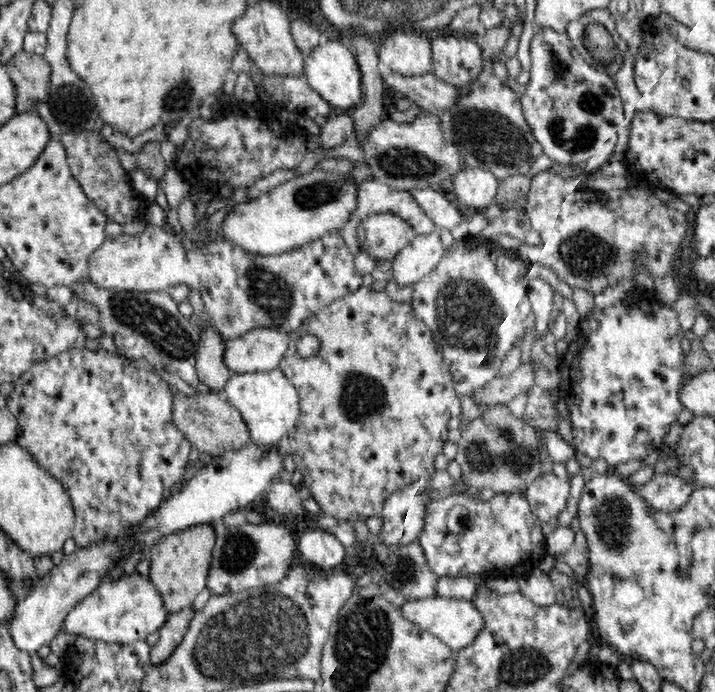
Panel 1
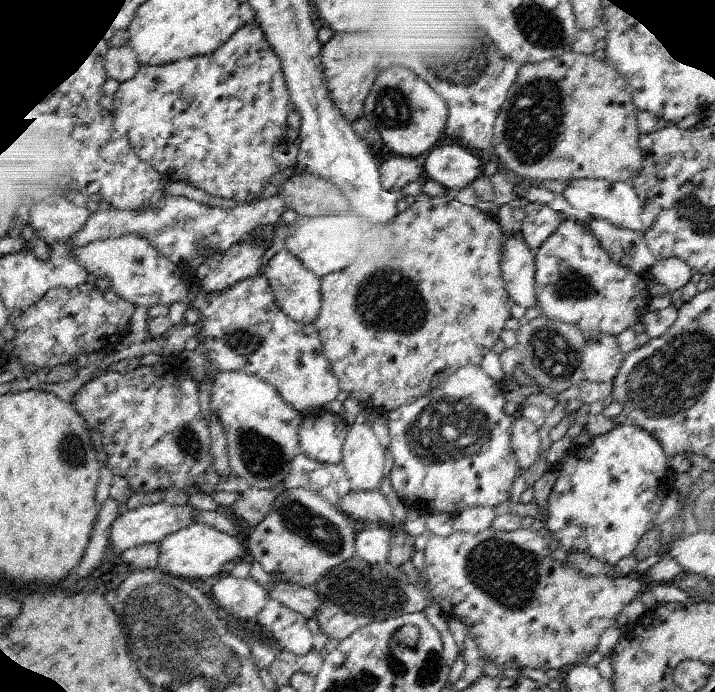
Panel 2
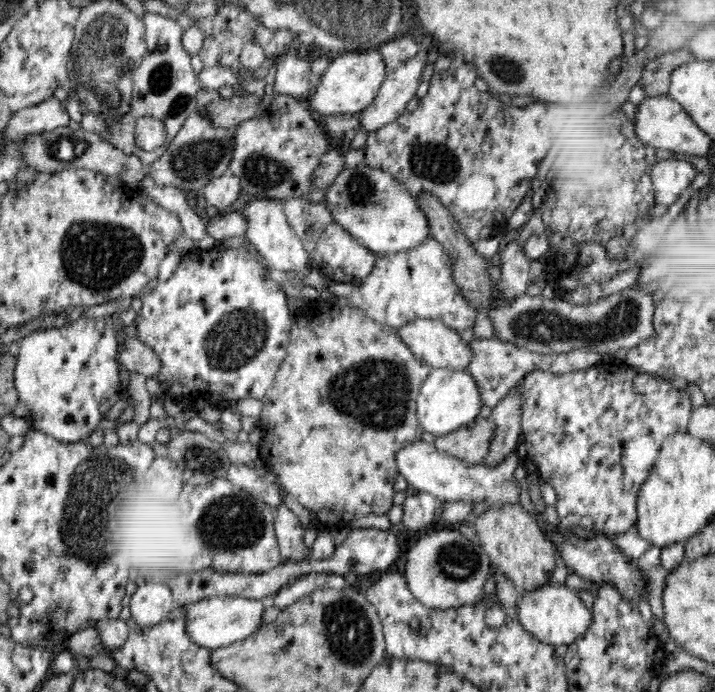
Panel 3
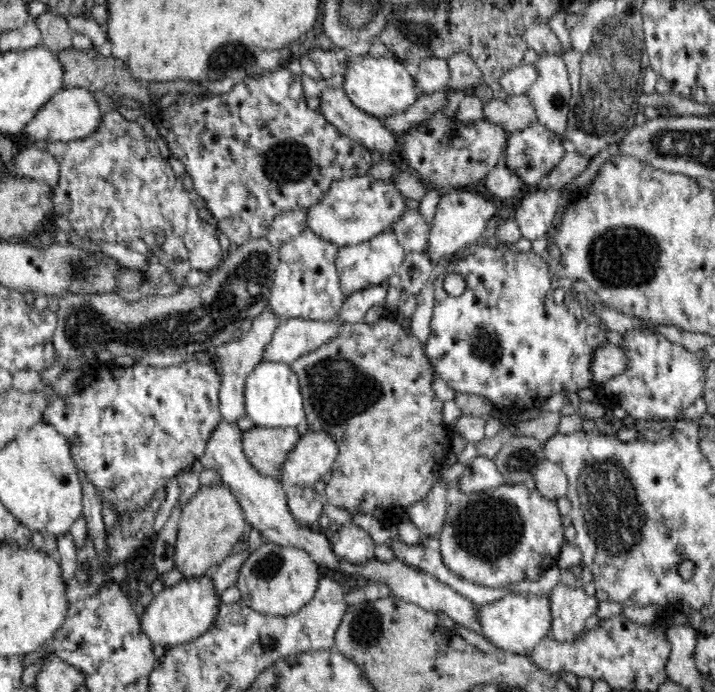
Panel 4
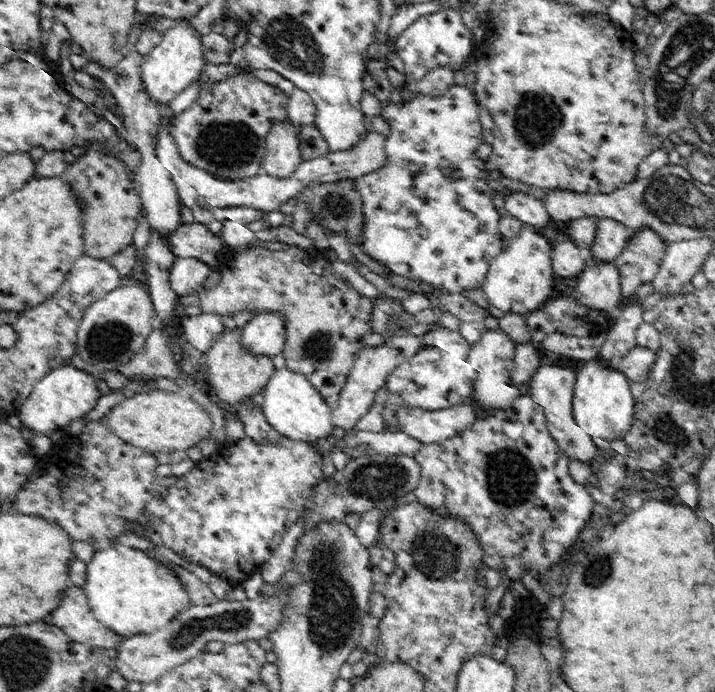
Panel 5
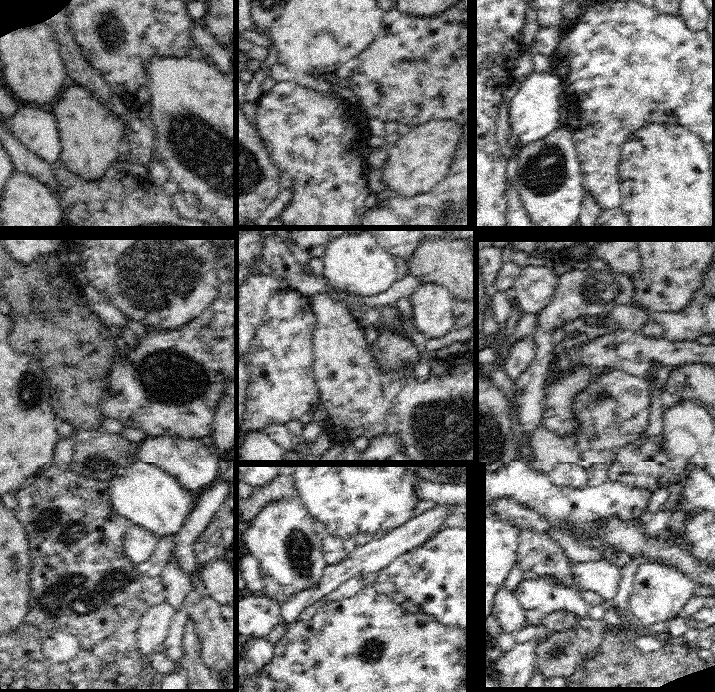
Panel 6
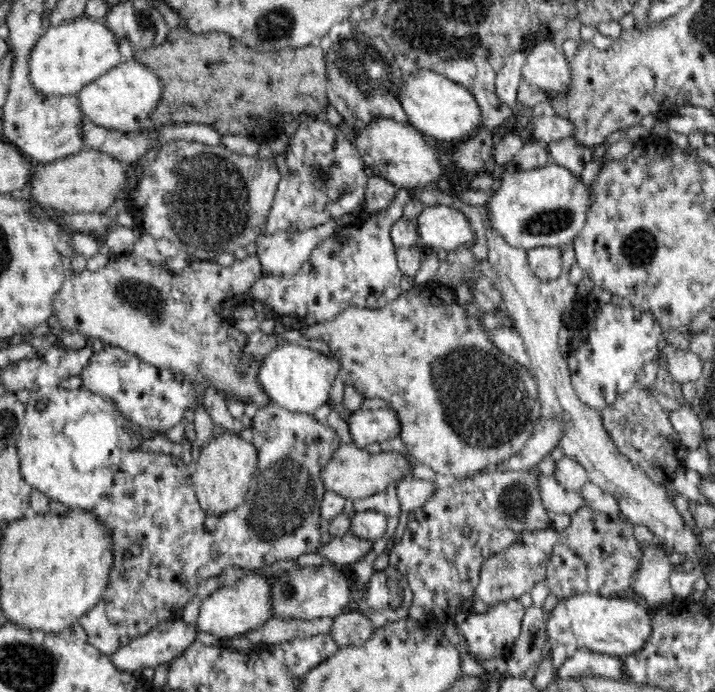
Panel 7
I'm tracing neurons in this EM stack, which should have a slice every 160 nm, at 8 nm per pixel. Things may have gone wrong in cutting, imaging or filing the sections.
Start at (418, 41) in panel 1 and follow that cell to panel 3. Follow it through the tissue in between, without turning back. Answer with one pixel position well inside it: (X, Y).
(293, 78)

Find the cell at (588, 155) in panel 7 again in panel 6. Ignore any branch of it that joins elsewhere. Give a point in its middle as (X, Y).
(254, 614)

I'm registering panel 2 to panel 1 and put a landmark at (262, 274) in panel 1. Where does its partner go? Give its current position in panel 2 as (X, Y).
(247, 338)

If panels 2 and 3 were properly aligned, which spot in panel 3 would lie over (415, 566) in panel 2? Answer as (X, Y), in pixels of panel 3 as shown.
(184, 203)

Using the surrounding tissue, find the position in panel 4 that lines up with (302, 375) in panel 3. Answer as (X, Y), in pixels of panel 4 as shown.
(412, 375)

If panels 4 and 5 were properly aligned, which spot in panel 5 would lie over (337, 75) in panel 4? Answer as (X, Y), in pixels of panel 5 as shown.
(608, 470)

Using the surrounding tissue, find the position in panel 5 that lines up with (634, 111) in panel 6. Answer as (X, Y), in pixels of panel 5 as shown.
(5, 309)

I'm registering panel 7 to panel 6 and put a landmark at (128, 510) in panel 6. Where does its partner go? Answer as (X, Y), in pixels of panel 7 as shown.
(418, 74)

